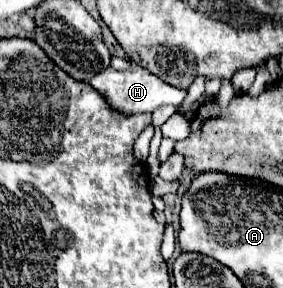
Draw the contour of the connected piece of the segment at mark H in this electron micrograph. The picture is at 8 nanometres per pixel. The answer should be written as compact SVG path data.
M133 67L131 71L115 71L115 69L105 69L99 75L95 75L91 79L91 87L103 95L105 101L109 101L109 107L113 107L115 111L123 113L123 115L137 115L137 113L153 113L157 107L163 105L173 105L173 107L181 107L187 89L179 89L173 87L169 83L165 83L163 79L159 79L157 75L141 69L141 67Z

